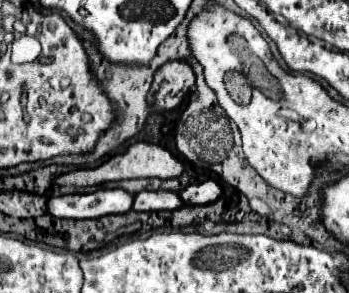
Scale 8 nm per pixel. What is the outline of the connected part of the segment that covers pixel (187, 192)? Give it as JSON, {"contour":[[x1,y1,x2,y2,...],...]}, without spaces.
{"contour":[[209,179,209,181,181,189,179,195,185,201,185,205,207,205,207,203,217,201,223,195,223,187,219,181]]}

